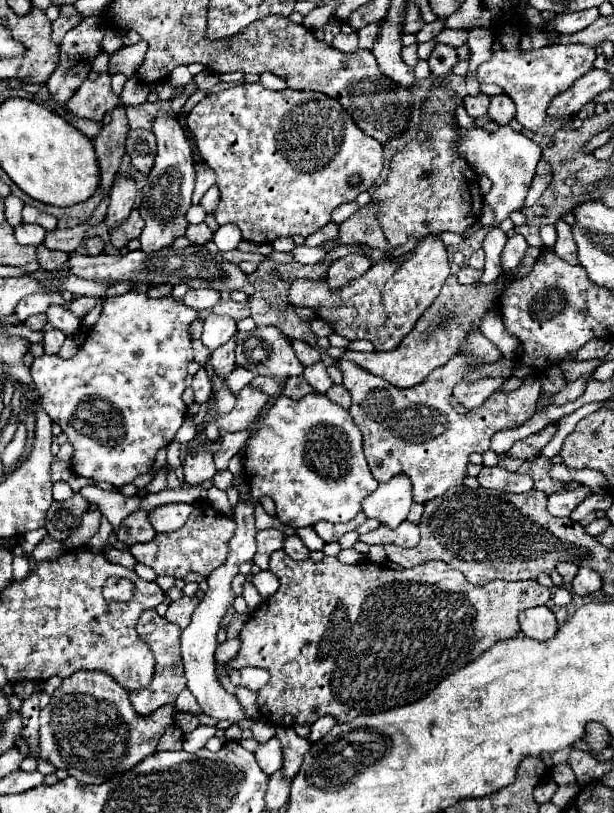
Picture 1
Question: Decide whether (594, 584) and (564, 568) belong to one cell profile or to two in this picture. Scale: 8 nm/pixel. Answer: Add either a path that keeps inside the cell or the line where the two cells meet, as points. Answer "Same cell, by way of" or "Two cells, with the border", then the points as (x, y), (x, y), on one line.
Two cells, with the border (571, 583), (575, 579), (575, 576), (579, 571), (579, 567)

